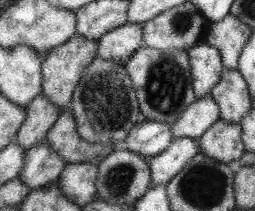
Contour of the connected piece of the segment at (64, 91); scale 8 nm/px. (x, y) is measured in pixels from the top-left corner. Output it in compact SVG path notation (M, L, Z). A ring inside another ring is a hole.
M73 35L67 42L52 48L41 61L41 95L51 101L57 109L68 112L74 88L77 86L83 71L96 57L97 40Z

